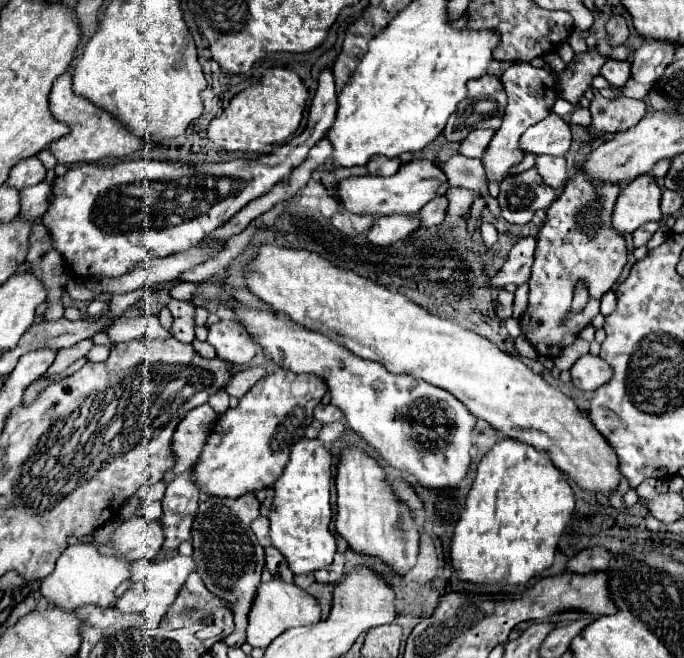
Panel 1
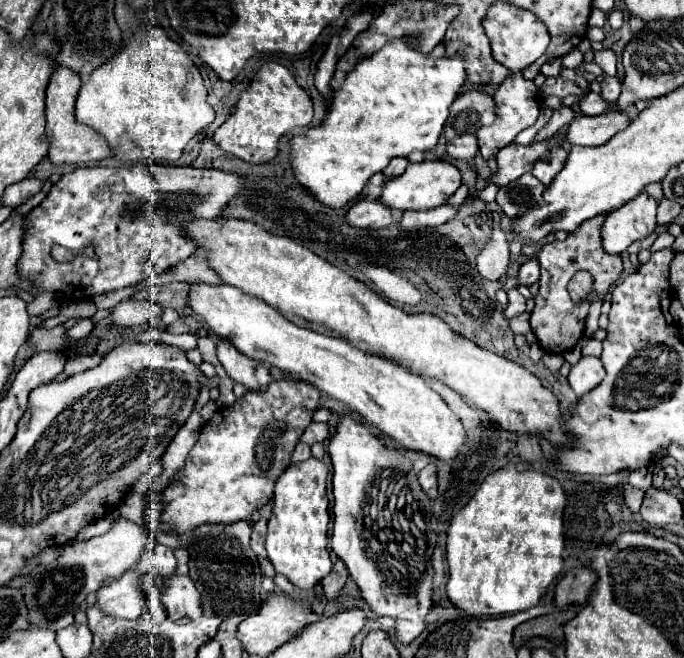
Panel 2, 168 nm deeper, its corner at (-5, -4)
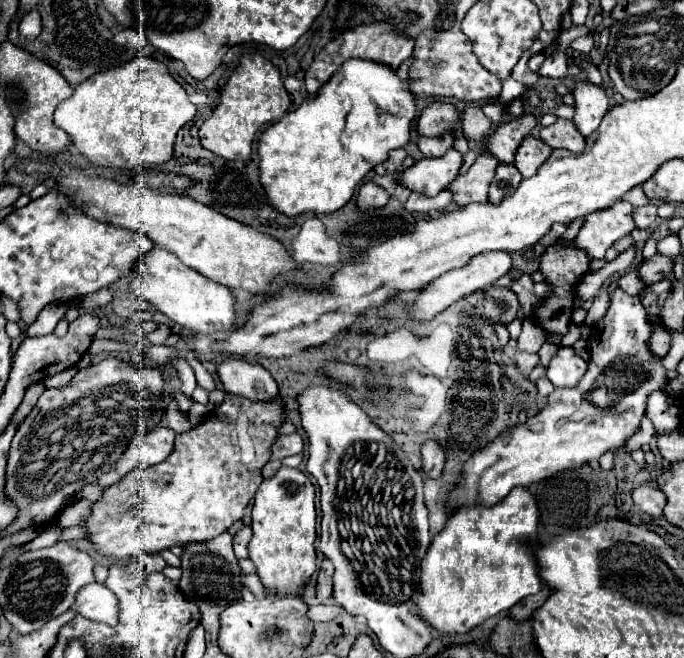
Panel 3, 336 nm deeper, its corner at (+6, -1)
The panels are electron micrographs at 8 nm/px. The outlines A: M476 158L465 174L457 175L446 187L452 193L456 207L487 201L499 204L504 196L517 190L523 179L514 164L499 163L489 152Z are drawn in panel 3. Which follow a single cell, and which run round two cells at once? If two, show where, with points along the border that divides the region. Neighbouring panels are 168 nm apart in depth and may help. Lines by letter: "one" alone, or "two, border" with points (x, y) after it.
A: two, border (500, 163), (494, 168), (492, 179), (488, 185), (488, 200)

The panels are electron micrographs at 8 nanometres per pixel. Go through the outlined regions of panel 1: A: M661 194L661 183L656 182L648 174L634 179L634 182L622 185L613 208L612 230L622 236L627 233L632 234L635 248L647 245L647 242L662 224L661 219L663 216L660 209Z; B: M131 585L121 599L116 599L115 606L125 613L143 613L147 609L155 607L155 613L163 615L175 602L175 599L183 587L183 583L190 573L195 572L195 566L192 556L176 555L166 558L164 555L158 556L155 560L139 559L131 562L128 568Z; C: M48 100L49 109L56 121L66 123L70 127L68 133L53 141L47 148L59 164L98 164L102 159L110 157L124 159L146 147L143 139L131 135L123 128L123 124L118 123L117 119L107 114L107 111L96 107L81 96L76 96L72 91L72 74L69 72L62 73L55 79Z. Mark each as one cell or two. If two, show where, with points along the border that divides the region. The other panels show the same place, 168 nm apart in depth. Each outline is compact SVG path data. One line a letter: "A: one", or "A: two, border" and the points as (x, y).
A: two, border (660, 222), (647, 221), (631, 233)
B: one
C: one

